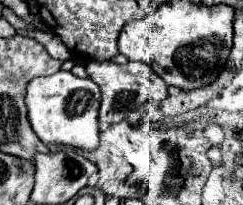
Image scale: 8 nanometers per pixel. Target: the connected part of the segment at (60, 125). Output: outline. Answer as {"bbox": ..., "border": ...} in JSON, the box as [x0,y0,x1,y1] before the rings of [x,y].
{"bbox":[24,71,100,149],"border":[[[58,71],[48,77],[36,77],[28,81],[24,103],[28,107],[28,121],[42,143],[64,143],[78,149],[98,147],[100,89],[92,79],[80,79],[70,71]]]}

